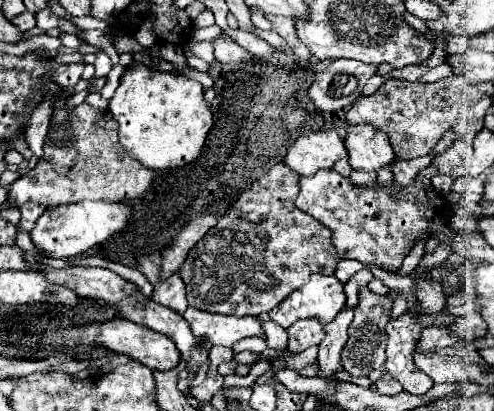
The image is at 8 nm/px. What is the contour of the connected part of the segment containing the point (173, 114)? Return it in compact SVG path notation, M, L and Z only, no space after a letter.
M132 61L124 69L108 111L120 125L124 149L146 167L164 173L192 163L200 155L212 127L212 113L198 81L178 71L152 71L140 61Z

